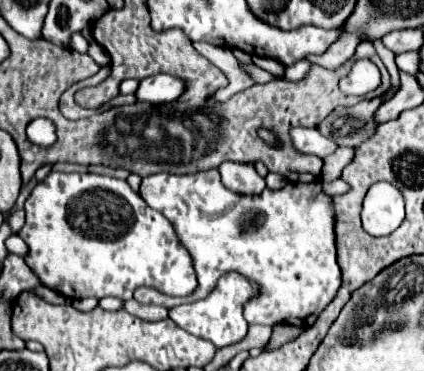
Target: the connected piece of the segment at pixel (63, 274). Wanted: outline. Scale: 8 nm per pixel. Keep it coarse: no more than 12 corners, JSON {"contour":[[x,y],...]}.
{"contour":[[49,173],[19,237],[67,299],[197,289],[127,181]]}

